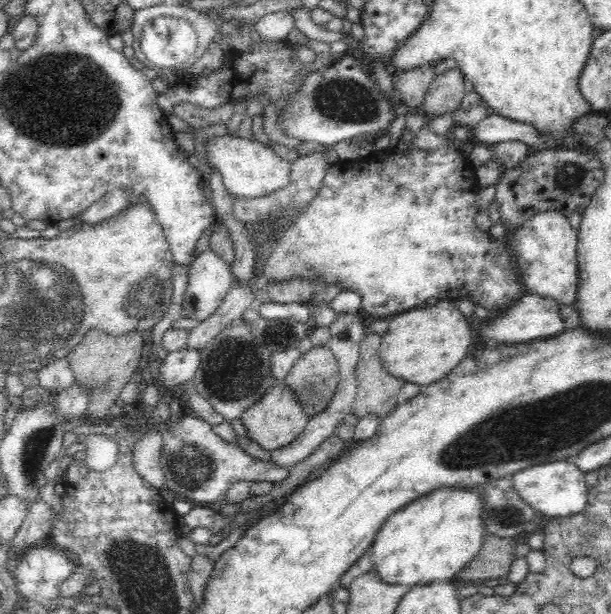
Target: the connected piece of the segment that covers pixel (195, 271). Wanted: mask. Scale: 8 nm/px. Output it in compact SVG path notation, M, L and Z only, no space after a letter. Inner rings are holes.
M211 247L204 249L189 267L183 317L193 317L201 322L212 315L228 293L232 281L230 265Z

